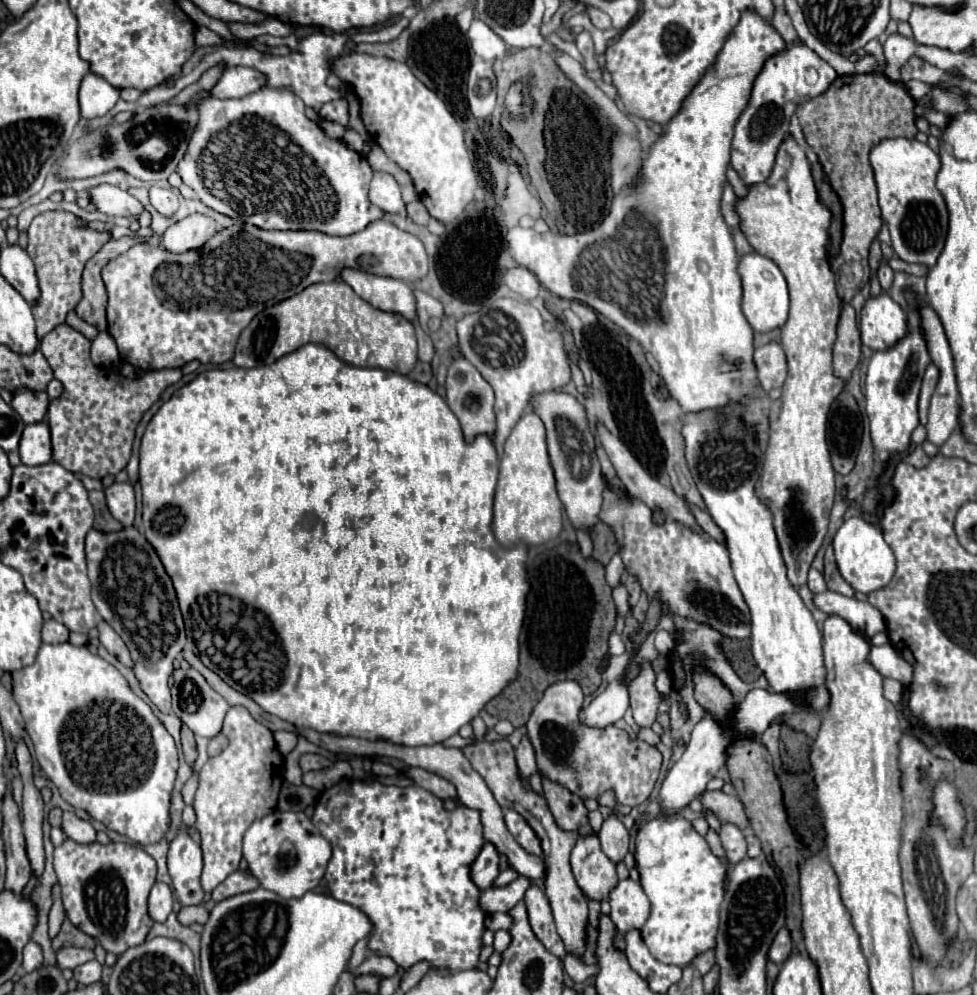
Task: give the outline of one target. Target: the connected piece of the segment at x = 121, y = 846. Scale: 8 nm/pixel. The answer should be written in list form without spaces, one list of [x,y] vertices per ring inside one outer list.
[[[67,838],[61,846],[55,848],[53,868],[63,888],[63,906],[65,906],[67,918],[85,934],[93,936],[107,952],[113,952],[119,956],[131,946],[137,946],[145,940],[147,932],[155,924],[147,914],[147,896],[151,886],[155,884],[155,874],[157,874],[155,860],[145,850],[127,842],[77,844]]]

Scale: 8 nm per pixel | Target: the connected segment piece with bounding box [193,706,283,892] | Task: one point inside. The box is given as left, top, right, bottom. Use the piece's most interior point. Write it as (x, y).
(240, 785)

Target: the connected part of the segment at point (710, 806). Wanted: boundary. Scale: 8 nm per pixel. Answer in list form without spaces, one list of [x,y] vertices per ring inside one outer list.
[[[705,790],[701,796],[699,796],[701,804],[705,810],[711,810],[721,822],[731,822],[735,826],[739,826],[741,830],[747,826],[747,816],[743,812],[743,804],[735,798],[735,796],[729,796],[725,794],[723,790]]]

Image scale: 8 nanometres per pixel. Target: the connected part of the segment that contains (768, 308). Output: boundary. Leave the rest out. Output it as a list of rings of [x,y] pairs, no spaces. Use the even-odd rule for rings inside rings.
[[[751,252],[741,258],[739,262],[739,274],[743,282],[743,300],[741,300],[741,310],[749,322],[749,326],[755,332],[769,332],[775,328],[781,328],[787,320],[789,312],[789,292],[787,292],[787,282],[777,268],[777,264],[757,252]]]

